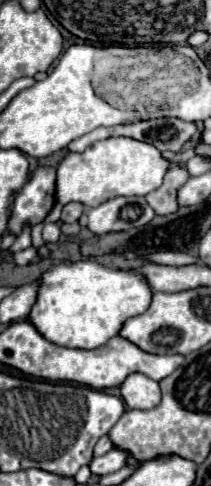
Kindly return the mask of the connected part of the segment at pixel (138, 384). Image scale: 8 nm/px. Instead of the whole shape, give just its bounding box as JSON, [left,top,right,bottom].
[120,372,160,410]

